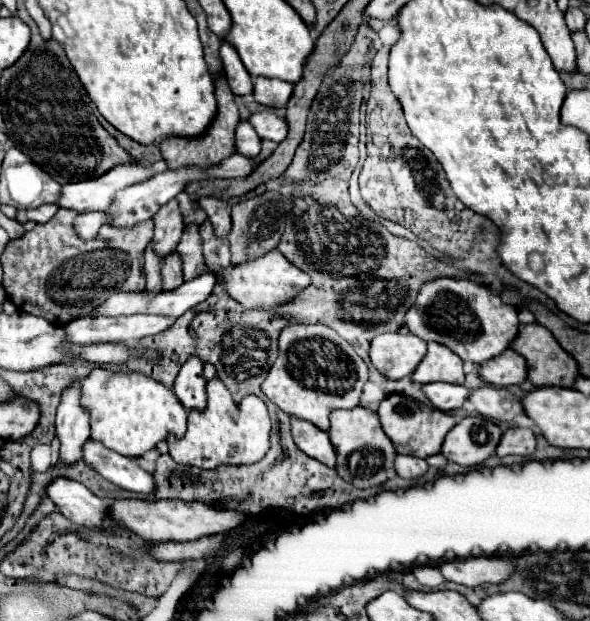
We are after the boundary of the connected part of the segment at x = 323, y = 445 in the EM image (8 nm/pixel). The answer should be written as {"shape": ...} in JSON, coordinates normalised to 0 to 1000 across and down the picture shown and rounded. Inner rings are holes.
{"shape":[[[493,673],[493,699],[497,699],[497,709],[507,725],[520,728],[527,738],[534,738],[554,750],[568,750],[568,725],[558,712],[554,696],[534,689],[520,676]]]}

